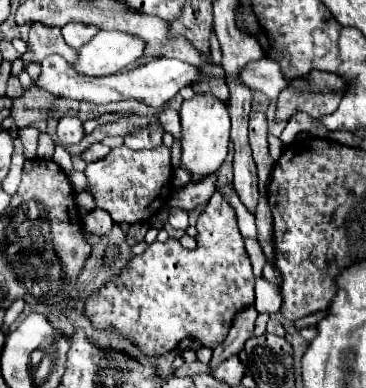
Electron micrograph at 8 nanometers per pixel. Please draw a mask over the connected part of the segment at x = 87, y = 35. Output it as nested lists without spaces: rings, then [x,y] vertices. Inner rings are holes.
[[[68,23],[62,27],[62,35],[66,39],[66,43],[70,43],[70,47],[78,49],[84,43],[88,43],[100,29],[94,25],[84,25],[84,23]]]

